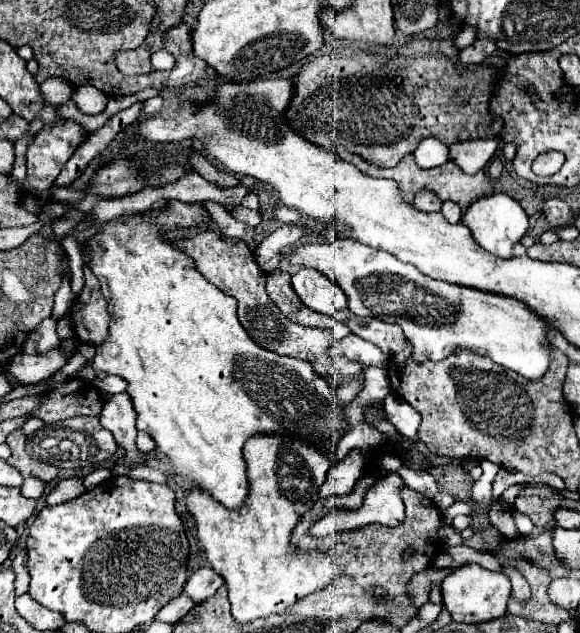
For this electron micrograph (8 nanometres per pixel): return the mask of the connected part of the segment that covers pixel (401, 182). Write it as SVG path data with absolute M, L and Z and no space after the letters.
M344 146L338 148L338 156L344 158L346 162L354 164L362 174L366 174L366 176L370 176L370 178L390 178L390 180L394 180L394 182L398 184L400 198L402 198L404 202L414 202L414 196L416 196L416 192L420 192L420 190L432 190L442 202L444 202L444 200L452 200L452 202L456 202L462 210L466 210L466 208L468 208L472 202L476 202L478 198L494 194L494 190L492 190L492 186L490 186L490 182L488 182L488 176L484 174L484 170L476 172L474 176L470 176L470 174L464 174L454 162L446 162L446 164L442 164L442 166L436 166L436 168L430 168L430 170L422 170L422 168L416 166L414 156L412 156L412 154L406 154L394 168L380 168L380 166L374 166L374 164L366 162L366 160L360 158L358 154L348 152Z

